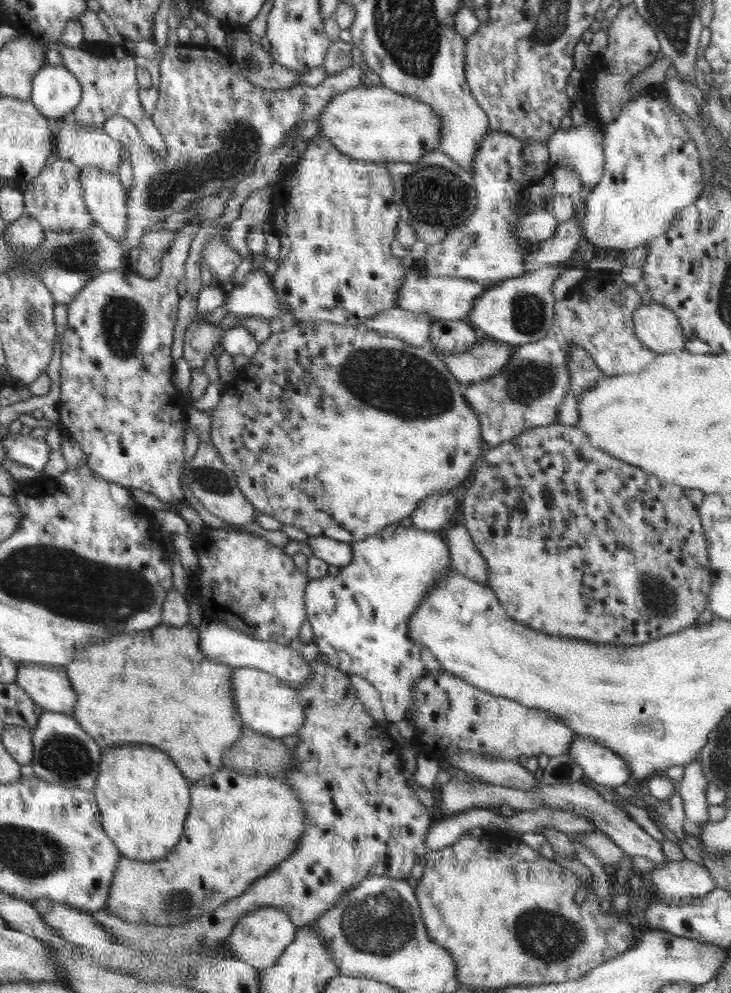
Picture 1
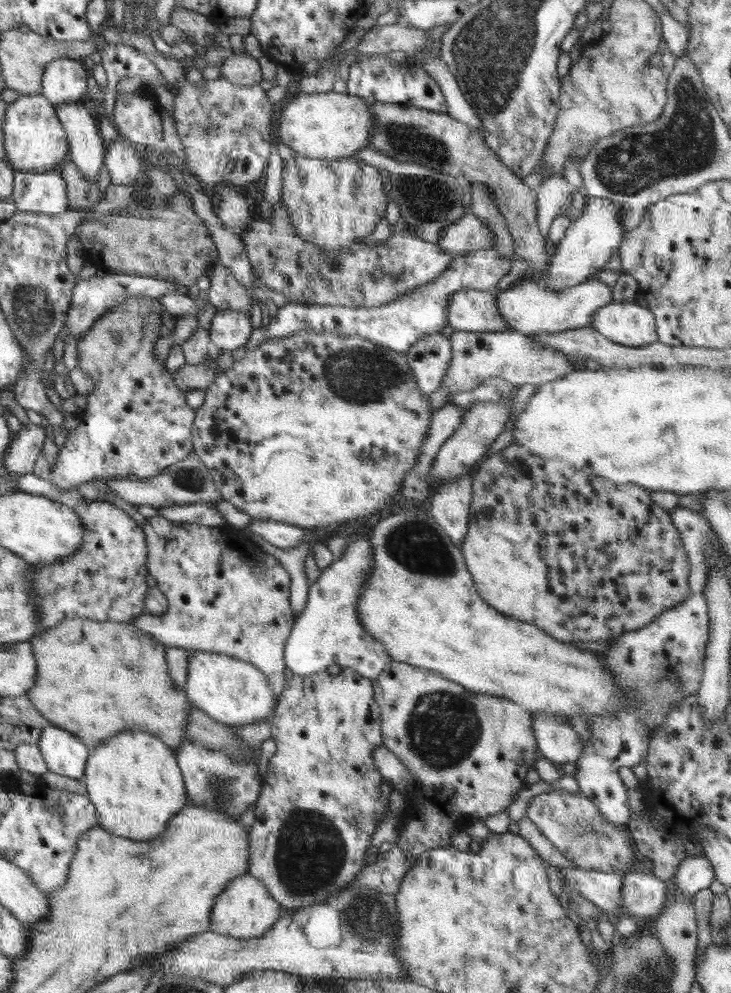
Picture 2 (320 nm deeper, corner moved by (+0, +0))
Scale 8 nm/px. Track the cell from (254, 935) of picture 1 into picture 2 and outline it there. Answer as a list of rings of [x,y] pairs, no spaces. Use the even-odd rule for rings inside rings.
[[[248,872],[236,880],[232,880],[217,898],[216,906],[212,910],[209,930],[216,934],[236,938],[261,937],[281,920],[282,915],[281,903],[272,896],[265,883],[250,876]]]

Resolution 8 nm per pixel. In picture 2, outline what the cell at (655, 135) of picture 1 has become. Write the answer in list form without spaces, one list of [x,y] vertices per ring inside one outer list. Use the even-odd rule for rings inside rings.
[[[586,195],[584,212],[576,222],[571,222],[564,238],[557,245],[542,287],[554,293],[562,293],[566,288],[595,278],[604,269],[612,254],[622,245],[626,234],[621,212],[615,204],[616,201],[610,198]]]

